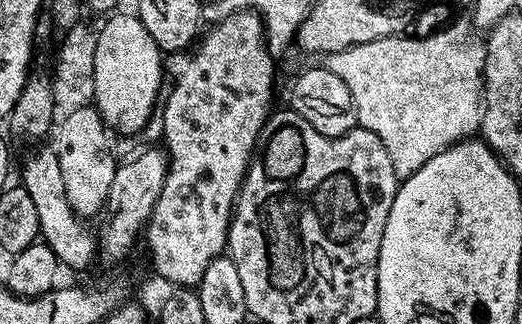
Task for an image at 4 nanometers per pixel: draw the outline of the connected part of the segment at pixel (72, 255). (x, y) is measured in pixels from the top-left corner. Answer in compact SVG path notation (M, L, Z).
M42 147L32 152L24 161L24 171L21 186L25 187L34 202L39 219L40 235L59 262L66 268L84 269L95 260L97 254L97 238L85 226L87 225L71 209L68 197L65 194L64 179L61 178L61 170L58 156L53 148Z

